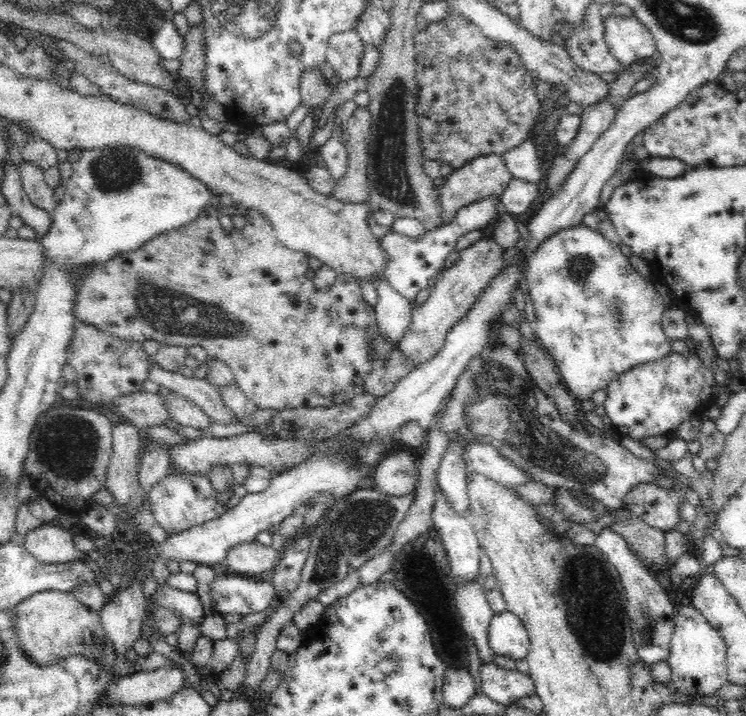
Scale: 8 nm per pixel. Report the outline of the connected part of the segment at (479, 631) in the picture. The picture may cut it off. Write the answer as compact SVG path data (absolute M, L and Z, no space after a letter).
M472 578L456 586L456 606L461 616L464 632L478 649L481 662L493 660L495 653L488 643L488 626L495 615L490 608L482 583Z

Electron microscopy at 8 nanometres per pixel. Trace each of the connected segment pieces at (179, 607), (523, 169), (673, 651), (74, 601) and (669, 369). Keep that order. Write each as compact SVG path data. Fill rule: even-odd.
M170 585L156 588L155 593L150 597L150 602L153 608L155 606L166 607L171 611L178 612L196 625L200 624L210 611L202 604L196 592L178 590L170 587Z
M528 138L524 140L524 142L521 142L517 147L514 147L508 152L504 152L502 157L504 157L504 163L507 165L507 170L513 175L512 178L525 180L532 184L544 184L545 176L542 171L542 162L540 162L538 150L536 149L536 145L534 145L532 139Z
M684 601L676 607L674 632L671 636L670 654L667 661L671 666L670 683L682 694L694 696L716 695L728 683L727 647L717 628L710 624L702 613Z
M38 592L14 608L16 641L26 658L38 665L49 665L72 655L100 659L107 640L99 613L92 612L71 592Z
M692 350L688 355L672 351L666 358L648 361L638 364L628 372L620 375L618 379L612 380L606 389L606 415L610 418L612 426L623 436L642 441L648 437L662 436L669 438L674 435L682 422L694 418L703 418L704 410L708 410L716 400L713 395L713 387L716 385L713 372L700 360L700 356Z

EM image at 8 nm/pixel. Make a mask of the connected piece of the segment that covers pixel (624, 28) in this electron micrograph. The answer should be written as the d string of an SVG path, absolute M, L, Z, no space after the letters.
M612 13L604 20L604 27L604 39L610 54L624 68L657 52L650 30L634 15L626 17Z

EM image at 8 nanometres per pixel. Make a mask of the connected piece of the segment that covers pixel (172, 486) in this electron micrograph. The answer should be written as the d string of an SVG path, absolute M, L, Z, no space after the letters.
M170 473L149 488L150 509L154 511L154 519L158 526L164 528L168 535L175 535L192 526L220 519L229 512L227 504L216 501L216 489L208 474Z

